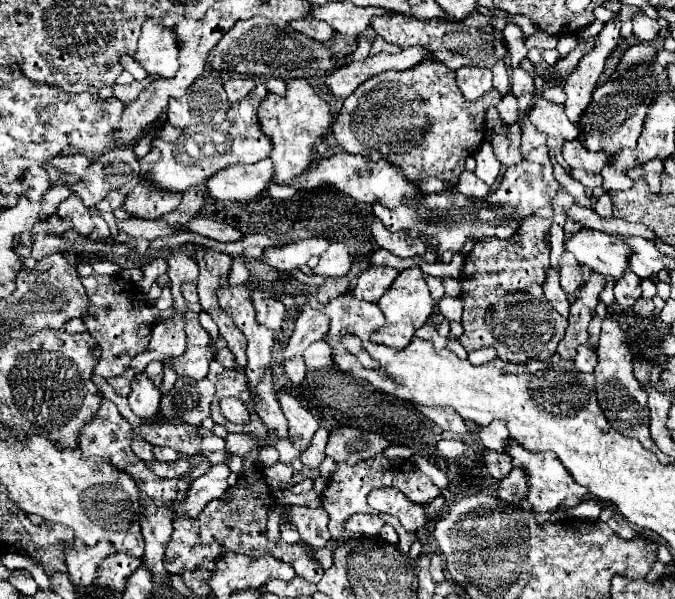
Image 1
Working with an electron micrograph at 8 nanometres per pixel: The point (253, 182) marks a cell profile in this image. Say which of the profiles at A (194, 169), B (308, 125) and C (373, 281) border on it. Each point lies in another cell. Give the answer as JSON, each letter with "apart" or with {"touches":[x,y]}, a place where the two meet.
{"A":{"touches":[234,164]},"B":{"touches":[273,168]},"C":"apart"}

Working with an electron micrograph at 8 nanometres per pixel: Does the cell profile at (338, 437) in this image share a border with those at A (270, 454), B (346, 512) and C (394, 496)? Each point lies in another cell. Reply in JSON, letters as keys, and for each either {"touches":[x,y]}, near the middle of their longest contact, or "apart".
{"A":"apart","B":{"touches":[359,461]},"C":"apart"}

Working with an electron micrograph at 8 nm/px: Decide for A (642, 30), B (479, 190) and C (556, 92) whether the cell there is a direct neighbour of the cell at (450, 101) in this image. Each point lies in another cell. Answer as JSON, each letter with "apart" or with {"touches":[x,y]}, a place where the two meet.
{"A":"apart","B":{"touches":[458,178]},"C":"apart"}

